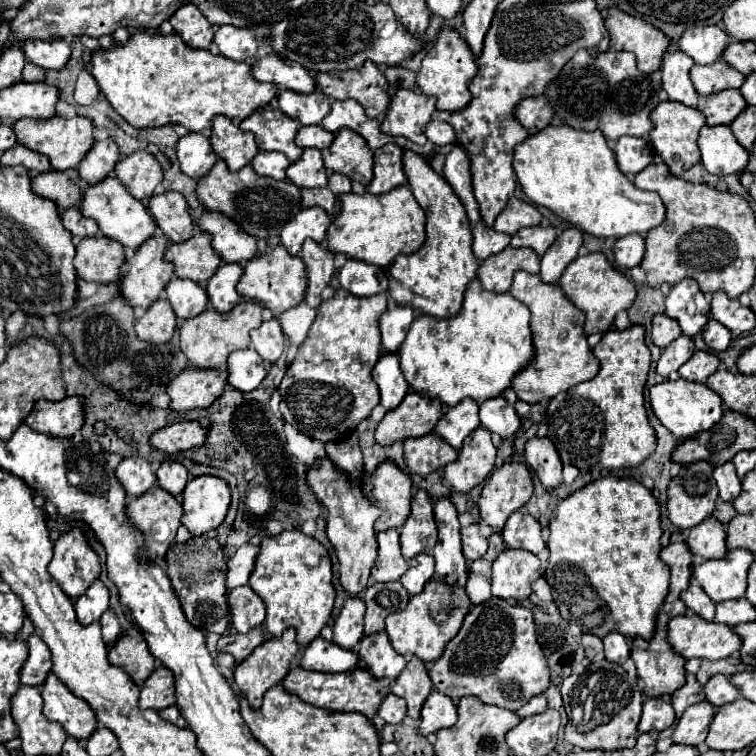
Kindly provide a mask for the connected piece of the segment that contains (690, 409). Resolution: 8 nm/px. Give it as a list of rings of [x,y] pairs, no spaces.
[[[677,379],[677,381],[663,381],[655,387],[651,387],[649,391],[649,401],[651,407],[655,411],[655,415],[659,417],[659,421],[677,437],[677,439],[689,439],[701,431],[711,429],[715,423],[719,423],[723,409],[721,409],[721,397],[711,391],[705,383],[693,383],[693,381],[685,381],[685,379]]]

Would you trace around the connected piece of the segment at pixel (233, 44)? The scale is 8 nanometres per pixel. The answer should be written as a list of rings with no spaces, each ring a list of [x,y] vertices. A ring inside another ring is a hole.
[[[221,25],[215,31],[215,43],[219,53],[231,61],[247,61],[255,57],[258,40],[251,29],[239,29],[233,25]]]

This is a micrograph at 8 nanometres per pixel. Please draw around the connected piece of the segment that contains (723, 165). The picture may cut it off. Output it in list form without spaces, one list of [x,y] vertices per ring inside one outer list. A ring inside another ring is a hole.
[[[729,125],[717,127],[703,127],[699,133],[699,149],[701,149],[701,163],[713,175],[733,175],[741,173],[747,167],[749,153],[737,143],[731,135]]]

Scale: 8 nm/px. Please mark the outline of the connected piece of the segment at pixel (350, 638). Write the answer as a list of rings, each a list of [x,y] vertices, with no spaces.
[[[349,597],[333,625],[333,643],[351,649],[363,637],[365,605],[361,597]]]

